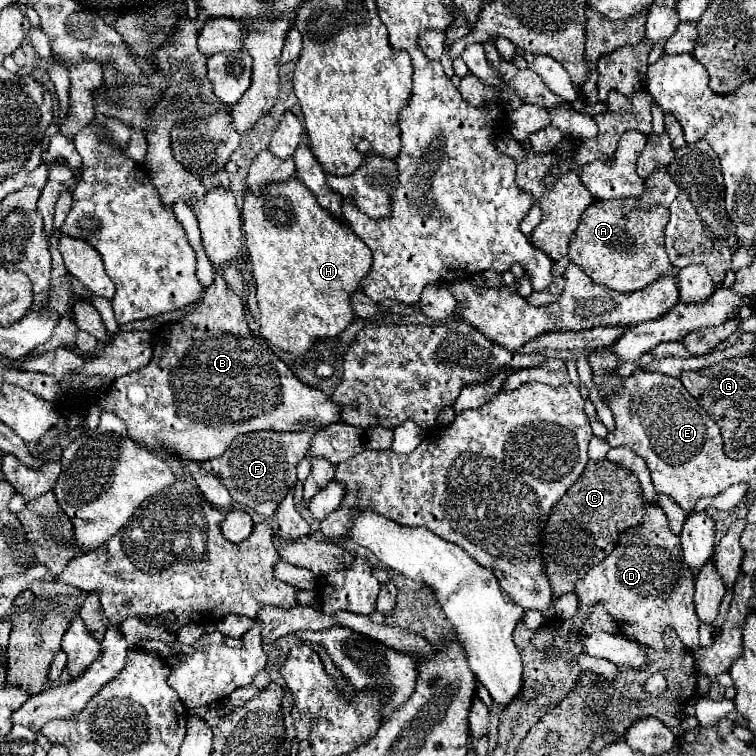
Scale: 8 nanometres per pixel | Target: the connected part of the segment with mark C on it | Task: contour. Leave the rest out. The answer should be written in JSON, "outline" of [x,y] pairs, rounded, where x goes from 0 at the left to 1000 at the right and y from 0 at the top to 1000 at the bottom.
{"outline":[[[804,607],[780,610],[767,634],[730,671],[720,697],[720,745],[733,784],[759,782],[762,769],[810,731],[823,702],[849,694],[849,684],[852,657],[844,631]]]}

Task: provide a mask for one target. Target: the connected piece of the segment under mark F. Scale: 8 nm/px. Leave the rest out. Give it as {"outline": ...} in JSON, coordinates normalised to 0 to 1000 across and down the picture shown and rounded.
{"outline":[[[349,569],[325,573],[312,578],[296,602],[272,610],[267,618],[294,636],[310,665],[325,668],[349,684],[362,684],[365,671],[393,638],[392,615],[402,604],[402,597],[407,597],[407,581],[413,575],[418,575],[418,570],[389,573]]]}

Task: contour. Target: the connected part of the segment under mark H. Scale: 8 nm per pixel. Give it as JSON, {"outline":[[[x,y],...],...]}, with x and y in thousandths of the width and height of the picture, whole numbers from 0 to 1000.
{"outline":[[[384,237],[378,242],[357,245],[344,261],[325,255],[320,271],[320,292],[328,343],[333,348],[333,364],[339,372],[339,396],[344,398],[347,411],[344,443],[357,456],[397,470],[410,464],[418,451],[442,448],[468,427],[463,390],[476,385],[479,369],[492,353],[492,335],[479,316],[466,311],[460,298],[442,290],[418,269],[418,261],[402,242]]]}

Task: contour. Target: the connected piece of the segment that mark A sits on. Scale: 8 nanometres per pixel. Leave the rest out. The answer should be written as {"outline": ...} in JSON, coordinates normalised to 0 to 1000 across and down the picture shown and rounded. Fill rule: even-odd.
{"outline":[[[841,261],[788,266],[767,287],[751,324],[751,343],[767,351],[788,377],[820,388],[852,382],[857,374],[892,358],[878,329],[878,300],[884,298],[884,287],[884,274],[862,271],[847,276]]]}

